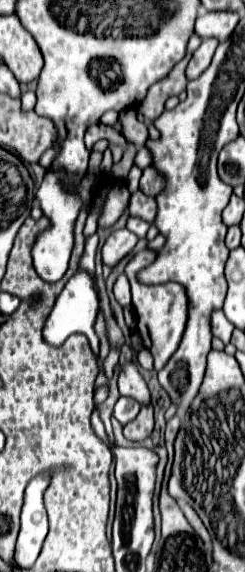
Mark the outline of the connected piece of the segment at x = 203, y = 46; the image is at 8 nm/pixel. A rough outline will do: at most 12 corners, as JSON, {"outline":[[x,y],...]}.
{"outline":[[204,39],[194,51],[186,79],[198,79],[212,61],[218,41]]}

